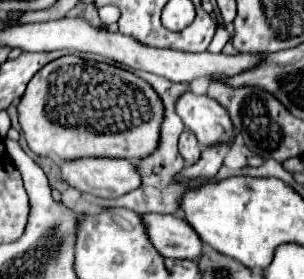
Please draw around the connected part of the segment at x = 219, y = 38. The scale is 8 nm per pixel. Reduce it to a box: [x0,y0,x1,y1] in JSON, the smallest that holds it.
[208,26,230,52]

